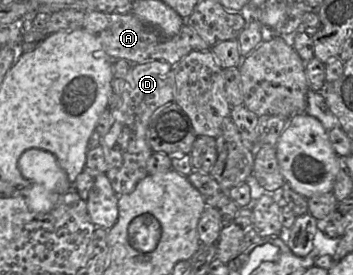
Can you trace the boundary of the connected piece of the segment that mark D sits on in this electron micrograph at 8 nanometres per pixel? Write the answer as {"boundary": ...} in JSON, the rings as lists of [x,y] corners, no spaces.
{"boundary":[[[155,60],[133,64],[125,77],[119,96],[113,96],[109,110],[113,117],[110,130],[101,137],[106,161],[106,175],[118,195],[132,192],[148,175],[147,163],[153,153],[148,143],[148,127],[156,109],[174,101],[175,74],[173,66],[166,61]]]}

